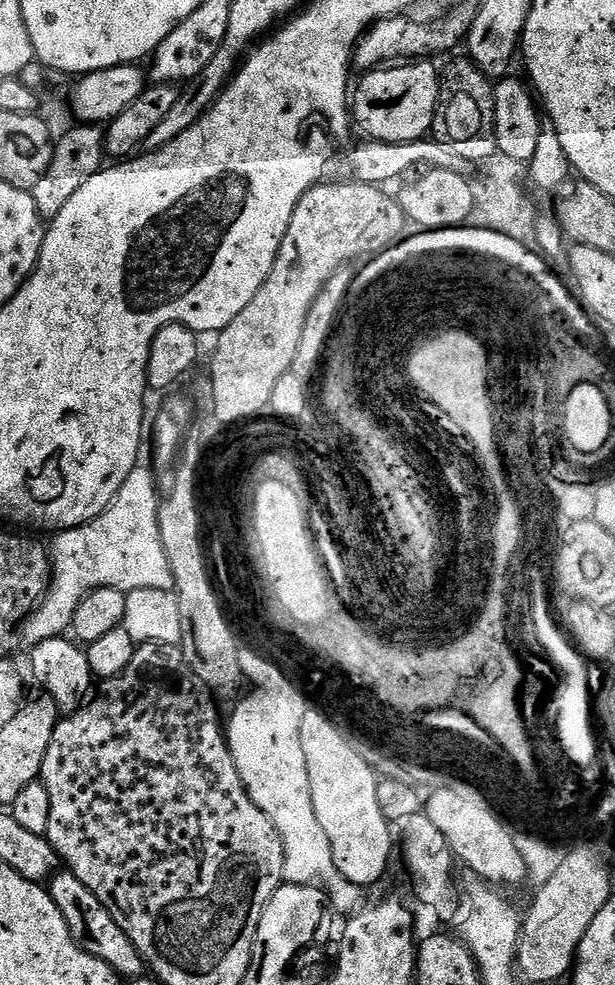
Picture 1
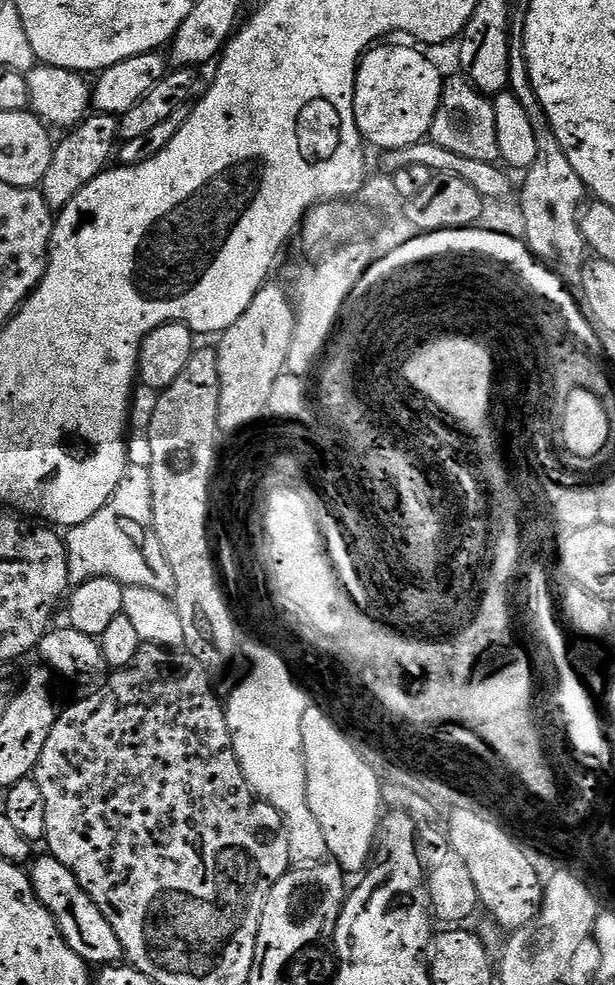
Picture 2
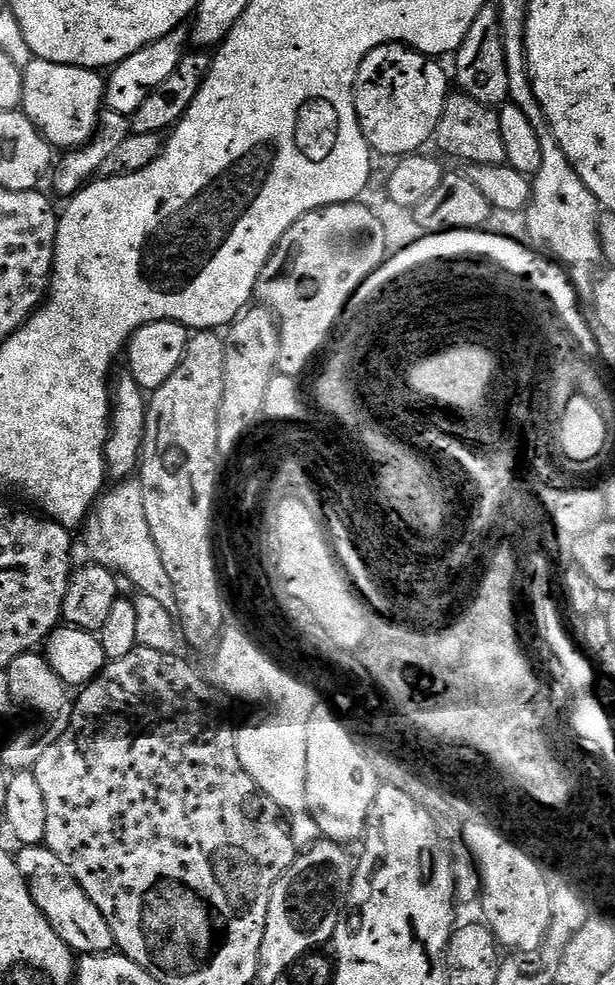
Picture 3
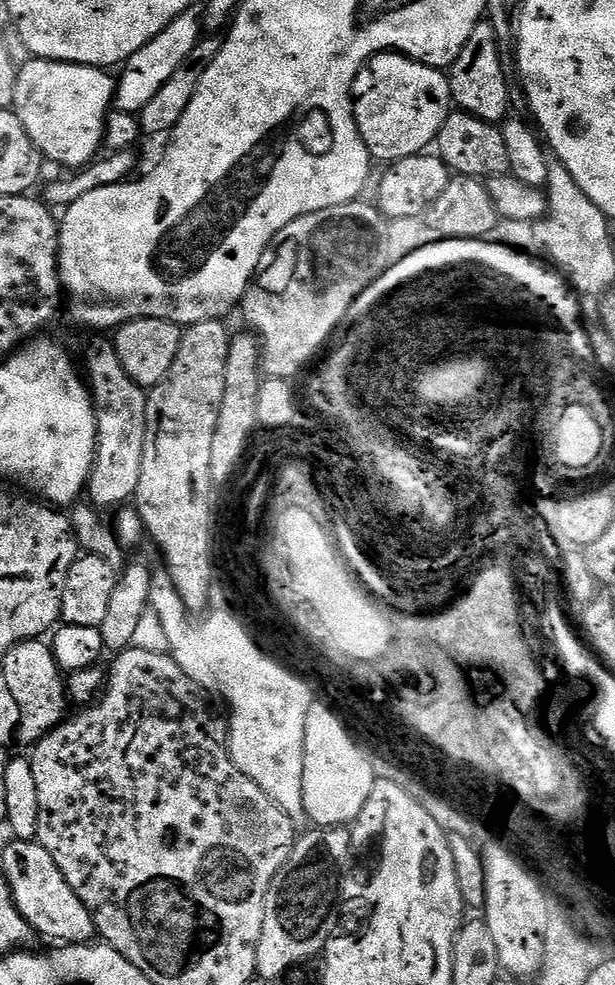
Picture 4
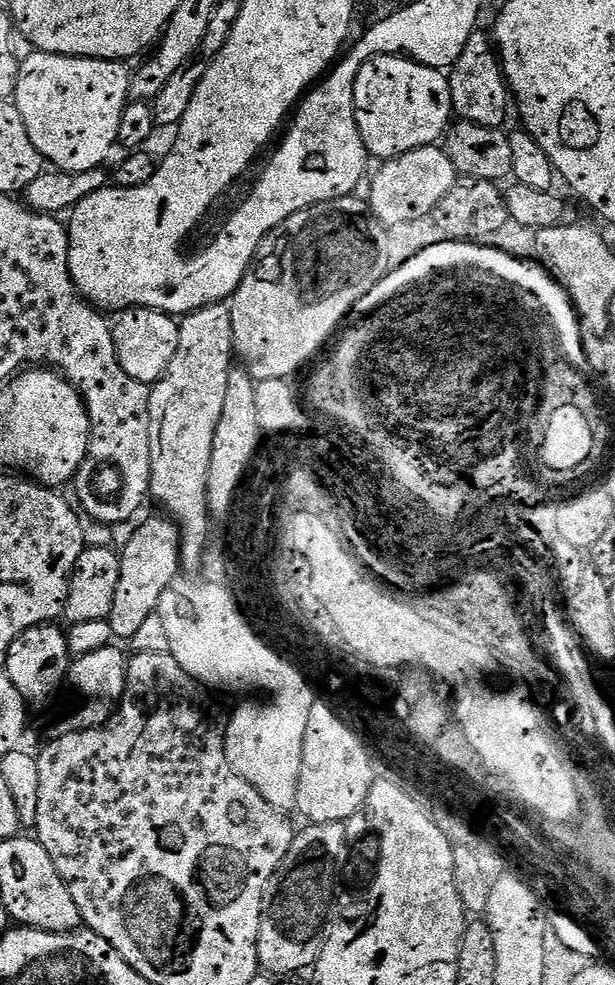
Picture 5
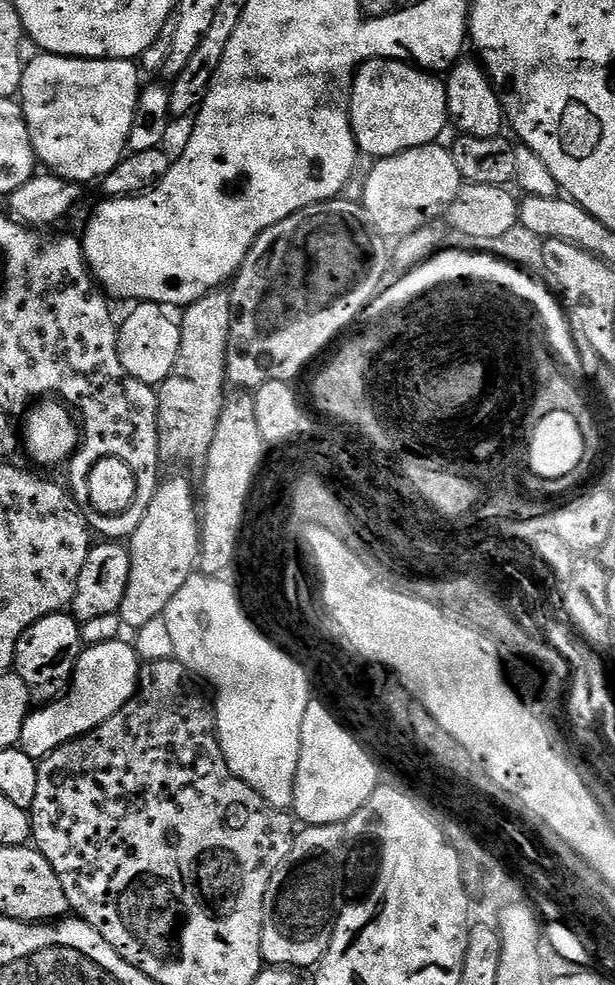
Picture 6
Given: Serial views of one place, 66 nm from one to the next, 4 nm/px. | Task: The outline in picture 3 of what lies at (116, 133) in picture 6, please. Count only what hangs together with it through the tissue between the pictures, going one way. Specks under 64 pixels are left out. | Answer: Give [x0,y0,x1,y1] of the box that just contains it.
[21,58,106,150]

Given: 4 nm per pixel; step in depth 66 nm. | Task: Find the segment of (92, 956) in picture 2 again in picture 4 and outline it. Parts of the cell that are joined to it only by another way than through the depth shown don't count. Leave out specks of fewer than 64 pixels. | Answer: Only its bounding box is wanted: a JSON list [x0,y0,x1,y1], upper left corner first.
[2,839,97,945]

